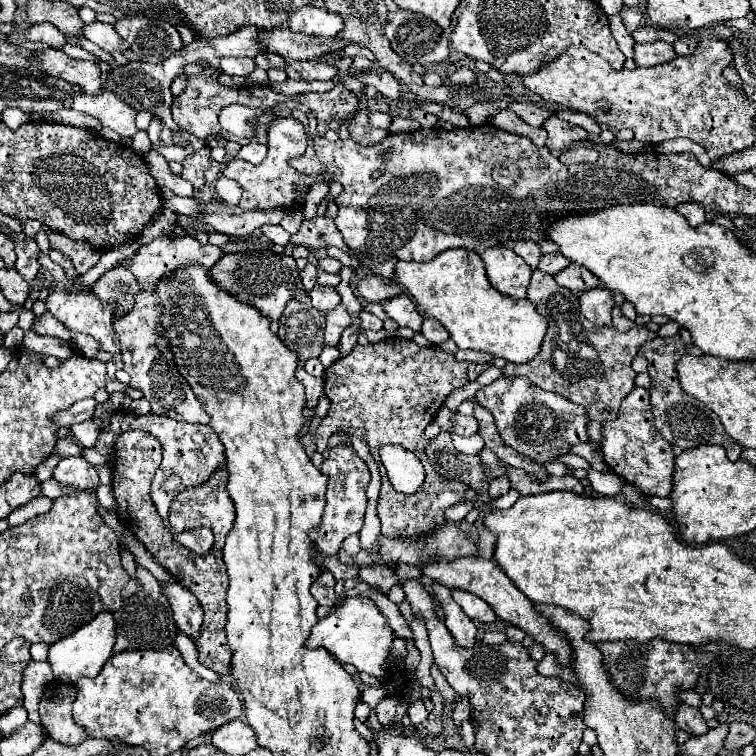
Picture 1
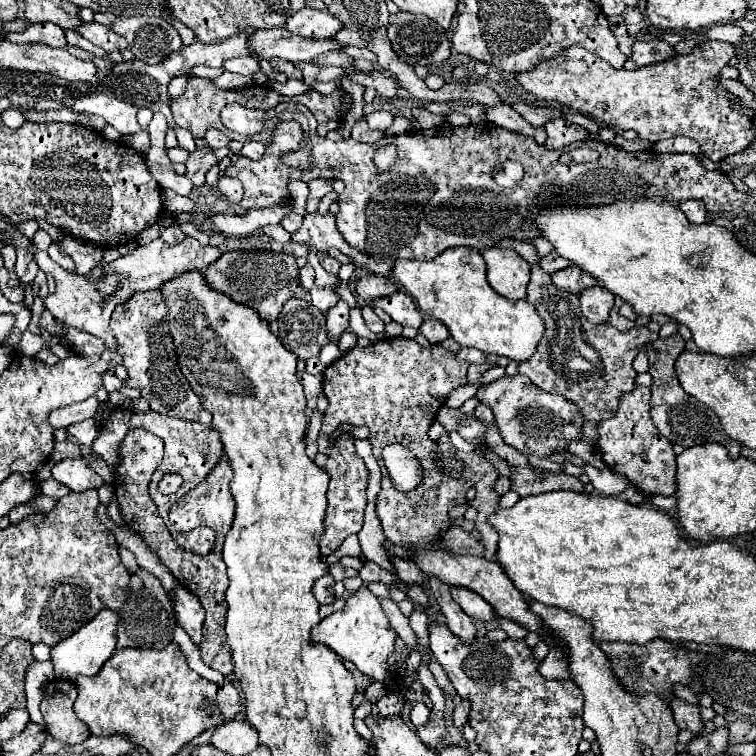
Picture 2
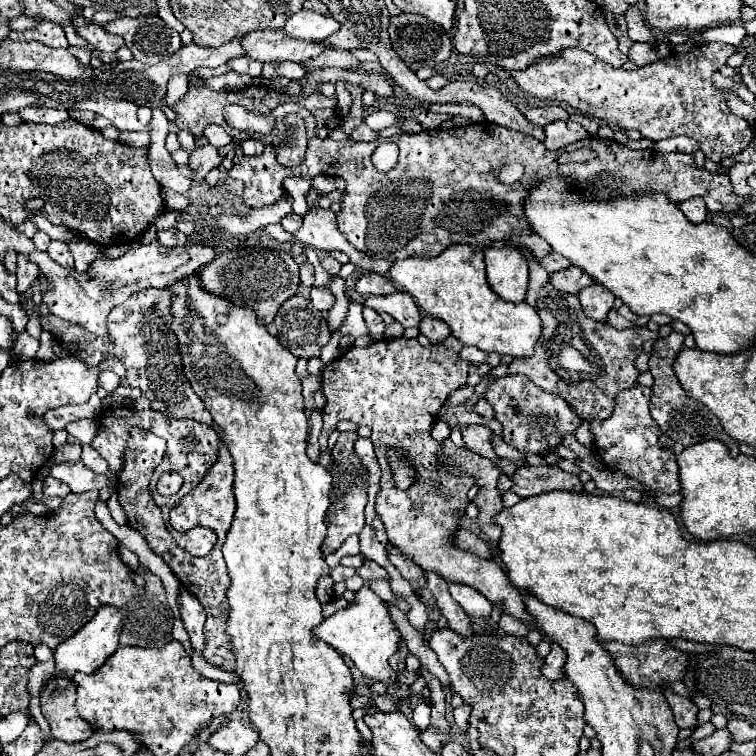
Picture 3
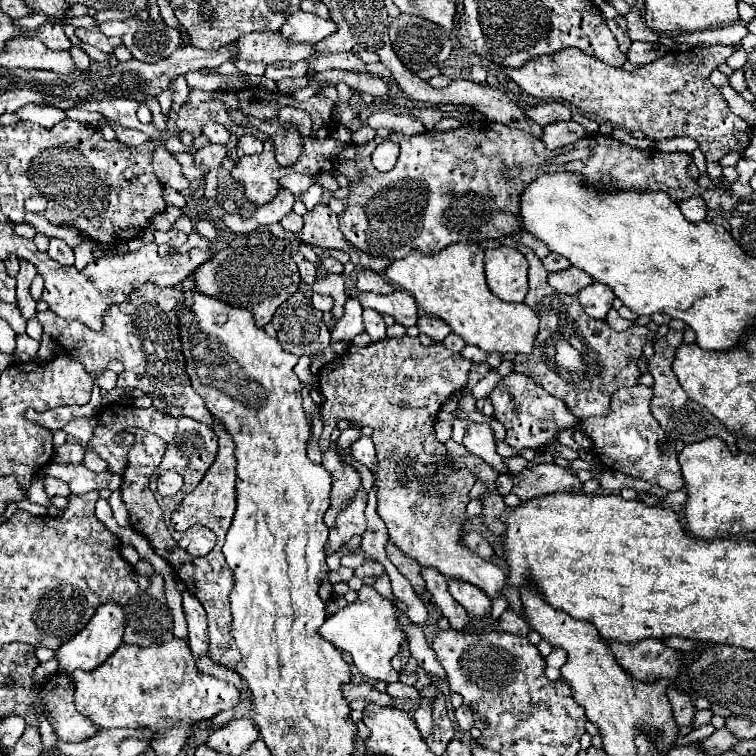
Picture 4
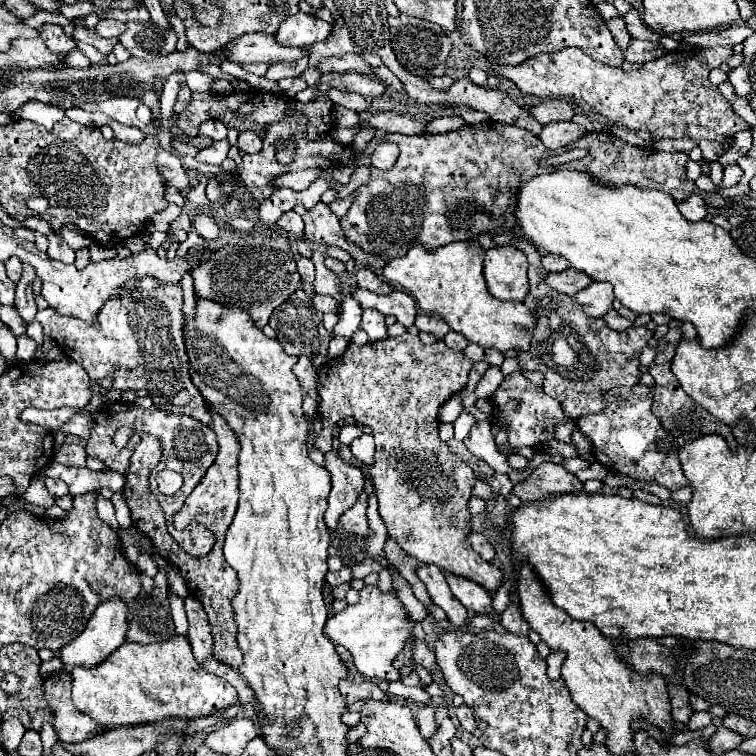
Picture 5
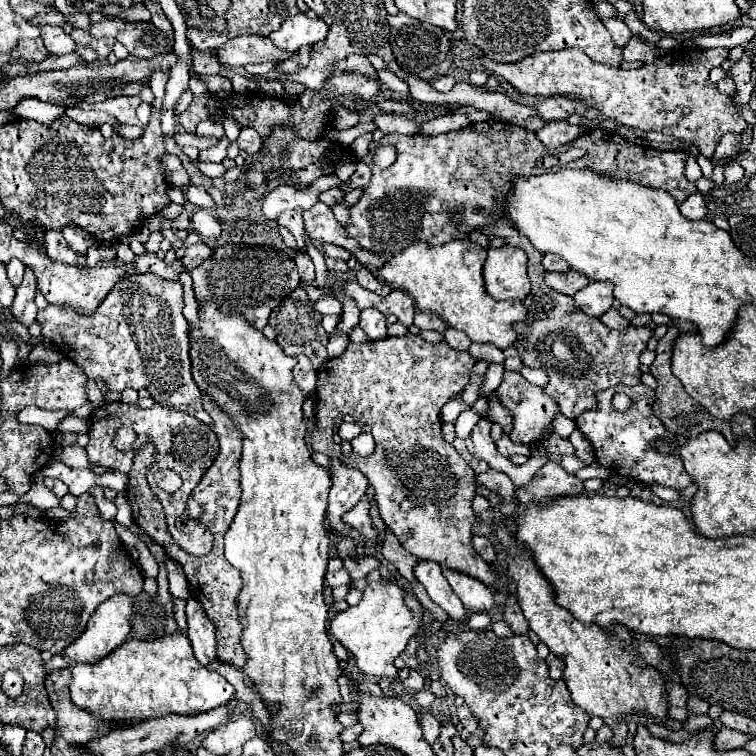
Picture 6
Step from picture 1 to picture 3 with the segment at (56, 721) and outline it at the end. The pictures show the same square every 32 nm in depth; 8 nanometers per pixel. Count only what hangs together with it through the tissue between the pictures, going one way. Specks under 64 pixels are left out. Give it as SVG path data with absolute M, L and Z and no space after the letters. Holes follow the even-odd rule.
M54 676L40 692L40 708L50 722L52 734L64 742L82 742L94 734L94 728L80 720L74 708L74 682Z

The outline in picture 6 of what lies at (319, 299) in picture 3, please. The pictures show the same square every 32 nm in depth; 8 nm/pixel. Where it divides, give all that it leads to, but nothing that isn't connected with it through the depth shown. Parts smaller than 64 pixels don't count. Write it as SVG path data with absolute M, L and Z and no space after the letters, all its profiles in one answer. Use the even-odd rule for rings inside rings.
M324 296L324 298L316 300L316 310L320 314L340 314L342 312L342 302L332 298L332 296Z

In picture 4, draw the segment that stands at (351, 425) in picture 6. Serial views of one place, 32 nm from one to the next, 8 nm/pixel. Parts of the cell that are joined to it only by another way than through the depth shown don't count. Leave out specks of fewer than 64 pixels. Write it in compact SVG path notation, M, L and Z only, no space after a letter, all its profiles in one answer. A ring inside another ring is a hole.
M346 428L346 430L342 430L342 434L338 436L338 440L336 440L336 452L340 454L342 450L346 450L346 452L350 452L350 444L354 442L354 440L358 440L362 436L362 432L360 432L360 428Z

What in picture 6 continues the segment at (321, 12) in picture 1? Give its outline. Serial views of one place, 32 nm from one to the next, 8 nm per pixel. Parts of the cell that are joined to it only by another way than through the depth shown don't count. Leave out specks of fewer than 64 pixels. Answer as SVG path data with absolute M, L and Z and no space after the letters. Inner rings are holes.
M298 14L288 18L280 30L272 32L268 38L272 40L272 44L276 44L276 48L286 50L286 52L296 52L300 46L304 44L314 44L324 40L328 34L328 24L320 18L310 20L306 14Z

